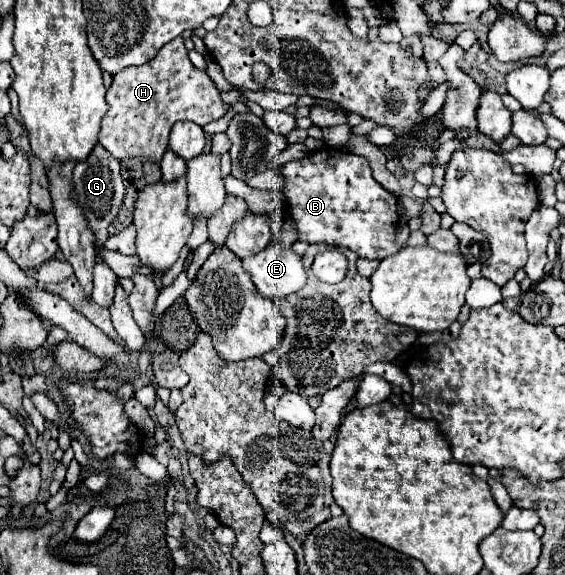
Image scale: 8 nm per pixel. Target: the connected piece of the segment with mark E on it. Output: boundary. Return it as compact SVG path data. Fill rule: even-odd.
M275 241L241 261L251 273L257 291L273 301L299 291L307 281L301 257L293 249L283 249Z

